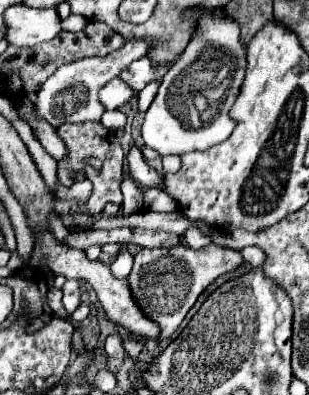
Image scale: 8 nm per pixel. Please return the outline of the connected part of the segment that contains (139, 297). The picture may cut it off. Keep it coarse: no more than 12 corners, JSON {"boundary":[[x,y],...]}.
{"boundary":[[143,249],[127,277],[169,339],[197,297],[239,267],[235,249]]}

